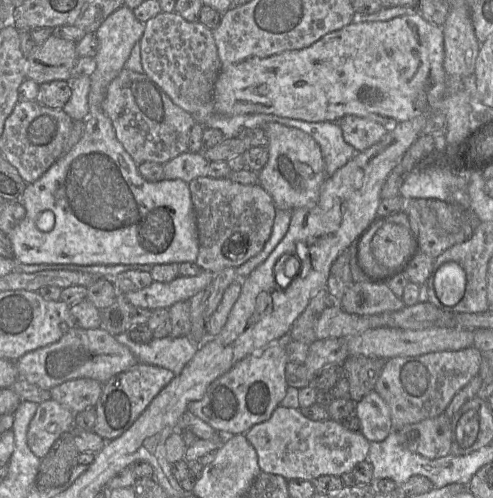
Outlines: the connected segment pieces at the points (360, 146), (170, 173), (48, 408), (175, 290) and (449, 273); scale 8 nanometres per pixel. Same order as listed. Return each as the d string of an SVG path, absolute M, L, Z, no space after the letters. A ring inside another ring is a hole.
M346 115L338 123L342 129L344 141L358 153L378 143L390 128L369 118L355 115Z
M185 152L163 164L164 178L181 179L189 183L193 179L207 176L210 161L201 152Z
M53 399L38 404L27 431L27 443L40 459L46 456L55 441L74 424L75 413Z
M202 270L196 276L178 276L171 282L156 282L133 292L123 294L124 298L136 307L155 310L170 308L179 301L186 301L211 284L214 273Z
M455 262L444 263L434 275L434 286L438 300L444 305L455 305L466 289L466 275Z

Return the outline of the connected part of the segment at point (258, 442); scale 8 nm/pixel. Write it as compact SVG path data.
M281 405L268 420L252 426L245 436L257 453L261 471L280 475L287 481L313 481L325 475L341 477L358 463L367 460L370 449L370 442L361 432L346 429L340 421L312 421L300 412L300 408Z

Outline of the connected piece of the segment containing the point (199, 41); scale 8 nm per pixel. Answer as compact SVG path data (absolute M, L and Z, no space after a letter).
M160 12L145 24L140 40L144 73L158 84L171 100L204 125L215 113L214 85L222 68L210 30L201 22L189 22L178 13Z

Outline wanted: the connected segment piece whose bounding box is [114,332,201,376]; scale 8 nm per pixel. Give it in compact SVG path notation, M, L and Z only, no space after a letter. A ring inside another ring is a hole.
M127 332L114 337L120 344L126 346L140 363L163 367L172 371L175 376L182 372L201 344L189 335L182 337L167 336L161 339L153 338L148 343L132 341Z

